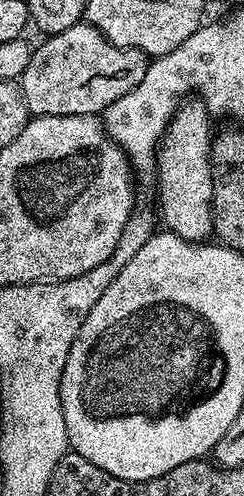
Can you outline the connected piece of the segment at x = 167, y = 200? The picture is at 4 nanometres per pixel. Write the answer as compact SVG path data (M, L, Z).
M186 101L179 106L174 112L174 116L170 119L170 124L166 126L166 134L163 135L161 144L158 149L158 158L156 160L156 180L158 179L158 195L162 198L162 215L160 211L160 219L164 222L165 230L172 232L174 235L179 235L182 239L187 239L189 243L202 243L209 240L214 235L214 185L216 182L216 171L212 166L212 130L210 131L210 122L212 117L206 110L206 107L200 101Z

